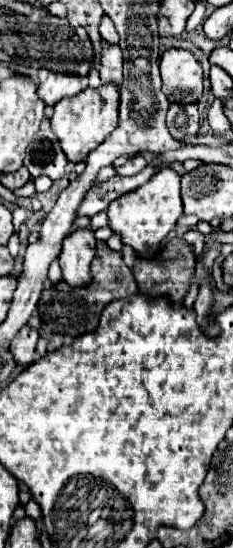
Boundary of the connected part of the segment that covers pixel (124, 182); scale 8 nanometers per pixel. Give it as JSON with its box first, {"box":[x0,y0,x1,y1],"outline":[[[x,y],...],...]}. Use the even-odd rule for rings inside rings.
{"box":[77,164,155,216],"outline":[[[149,164],[145,170],[141,170],[135,176],[113,176],[107,182],[101,182],[101,184],[93,186],[89,190],[89,196],[85,196],[81,208],[77,210],[79,216],[83,216],[83,214],[95,216],[97,212],[107,210],[111,200],[115,200],[117,196],[121,196],[125,192],[131,192],[133,188],[145,184],[149,180],[149,176],[153,176],[153,172],[155,172],[155,164]]]}

